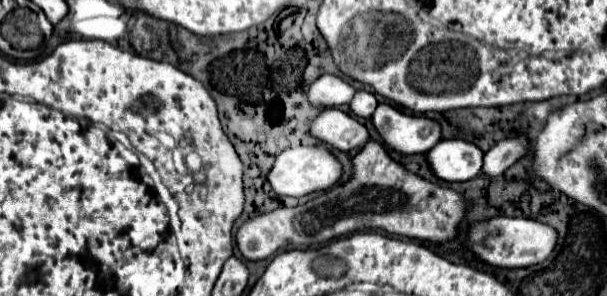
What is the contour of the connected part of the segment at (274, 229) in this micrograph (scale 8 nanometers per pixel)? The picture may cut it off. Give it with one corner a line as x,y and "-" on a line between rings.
371,140
353,156
353,172
345,184
319,192
307,204
293,208
281,206
267,214
253,216
241,224
235,238
245,260
265,260
279,248
309,248
365,228
381,228
389,234
445,242
455,238
455,228
465,210
467,202
455,190
407,172
389,158
383,144

